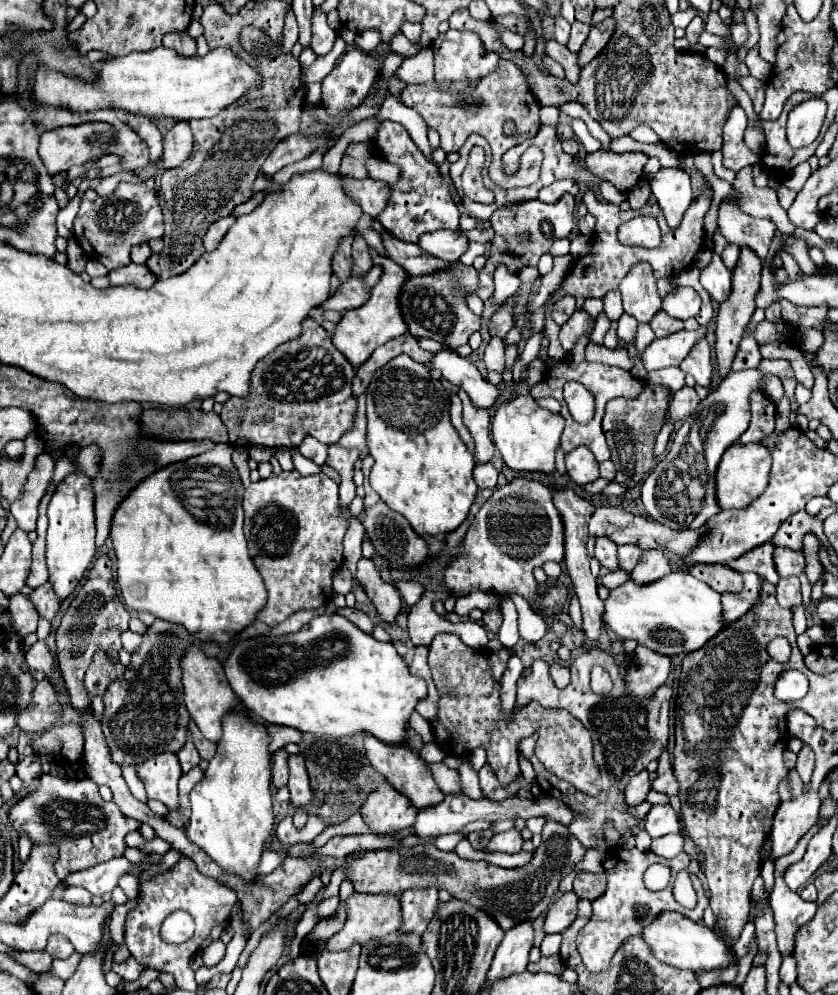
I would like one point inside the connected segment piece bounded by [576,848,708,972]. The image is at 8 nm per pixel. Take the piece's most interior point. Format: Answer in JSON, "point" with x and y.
{"point":[626,908]}

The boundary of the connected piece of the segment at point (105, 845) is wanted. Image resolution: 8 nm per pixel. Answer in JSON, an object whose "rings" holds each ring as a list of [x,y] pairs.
{"rings":[[[42,774],[38,790],[10,810],[10,822],[34,842],[56,840],[60,850],[60,858],[54,864],[58,878],[120,856],[126,848],[124,836],[140,828],[140,822],[124,816],[116,802],[102,800],[98,784],[90,778],[58,778],[52,774]]]}

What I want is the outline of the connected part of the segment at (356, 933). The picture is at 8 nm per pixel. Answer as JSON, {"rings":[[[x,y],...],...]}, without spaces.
{"rings":[[[354,892],[346,900],[346,924],[338,934],[334,934],[334,938],[328,940],[326,948],[334,952],[334,950],[350,948],[354,942],[364,944],[370,938],[386,936],[386,932],[398,930],[400,924],[402,924],[400,896],[394,896],[394,894],[358,894],[358,892]]]}

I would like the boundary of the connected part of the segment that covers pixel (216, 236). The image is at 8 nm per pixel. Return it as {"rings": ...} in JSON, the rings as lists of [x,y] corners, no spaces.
{"rings":[[[234,216],[220,218],[218,222],[214,222],[214,224],[210,226],[210,230],[204,234],[204,248],[206,248],[206,250],[216,250],[218,244],[220,244],[220,240],[224,238],[224,234],[228,232],[228,228],[230,228],[234,222],[236,222]]]}

